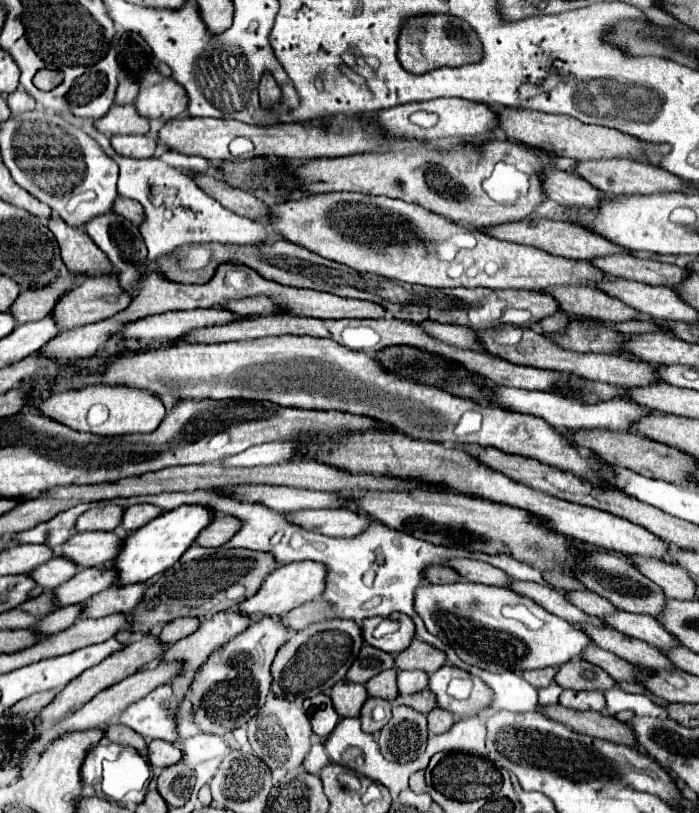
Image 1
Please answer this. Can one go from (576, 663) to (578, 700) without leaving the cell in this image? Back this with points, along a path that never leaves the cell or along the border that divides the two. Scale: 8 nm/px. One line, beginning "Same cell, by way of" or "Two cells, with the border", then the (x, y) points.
Two cells, with the border (564, 689), (574, 688), (578, 691), (600, 690), (604, 693)

